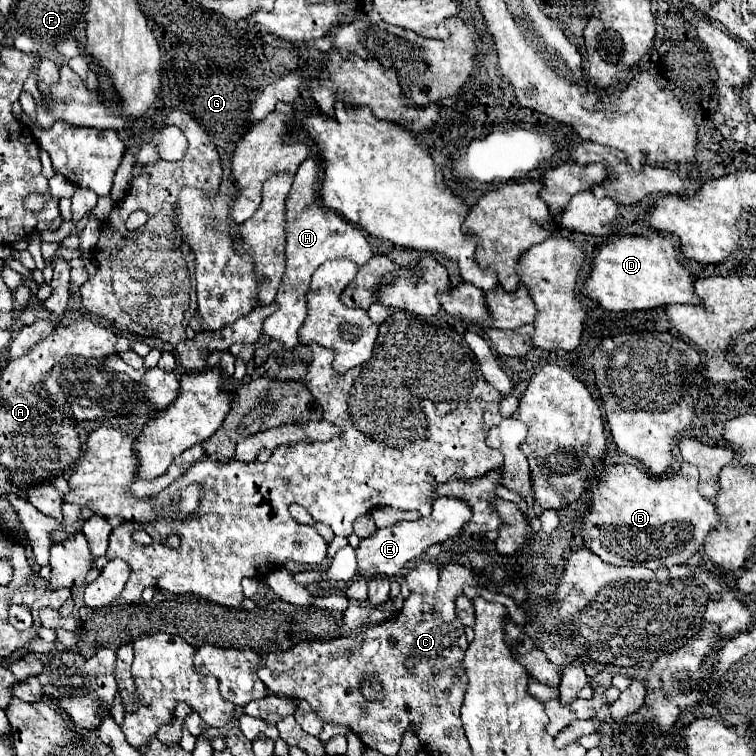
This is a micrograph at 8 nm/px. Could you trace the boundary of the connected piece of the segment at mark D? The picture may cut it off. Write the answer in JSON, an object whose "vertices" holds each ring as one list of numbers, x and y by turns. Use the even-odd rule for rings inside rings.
{"vertices":[[661,235,619,237,605,241,593,255,593,263,581,285,581,293,599,303,605,311,655,309,673,303,699,305,699,297,693,293,693,277,677,261,675,243]]}

